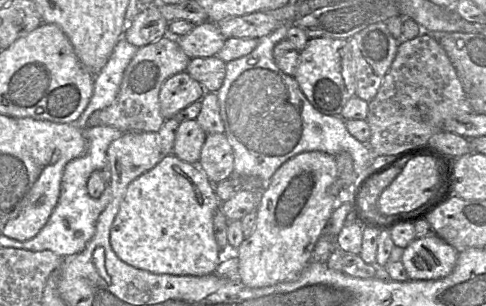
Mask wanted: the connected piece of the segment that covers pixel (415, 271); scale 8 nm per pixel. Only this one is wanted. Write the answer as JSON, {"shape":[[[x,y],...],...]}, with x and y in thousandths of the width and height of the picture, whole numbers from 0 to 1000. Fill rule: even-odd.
{"shape":[[[899,765],[854,778],[831,810],[825,853],[844,915],[899,915],[922,902],[934,879],[944,824]]]}

